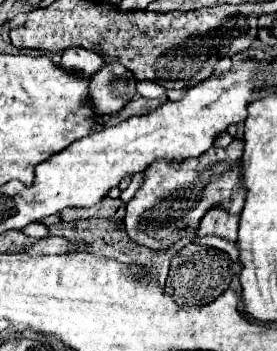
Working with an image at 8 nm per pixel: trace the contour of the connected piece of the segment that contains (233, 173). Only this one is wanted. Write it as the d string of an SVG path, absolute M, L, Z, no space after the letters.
M234 139L226 149L216 149L216 147L208 149L208 153L204 153L204 157L192 157L188 161L174 161L172 165L168 165L168 161L156 161L156 165L150 165L144 173L146 177L144 177L142 187L136 191L136 195L126 205L124 229L128 231L130 239L134 243L146 245L150 249L166 249L172 245L172 231L194 233L198 229L198 223L204 217L204 213L214 205L224 207L230 215L240 215L242 207L244 207L244 197L246 197L244 185L240 183L242 151L244 151L242 139Z

